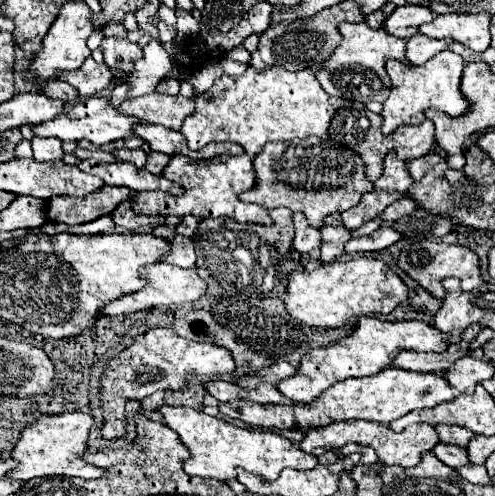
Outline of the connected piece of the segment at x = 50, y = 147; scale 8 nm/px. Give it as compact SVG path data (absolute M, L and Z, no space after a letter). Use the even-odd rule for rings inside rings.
M34 138L32 140L32 150L36 160L62 160L64 150L62 150L62 140L44 140L44 138Z

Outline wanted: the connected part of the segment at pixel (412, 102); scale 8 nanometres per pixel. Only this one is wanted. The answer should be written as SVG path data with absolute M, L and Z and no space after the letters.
M444 50L436 54L422 66L404 66L398 60L388 60L386 72L392 78L392 88L390 88L390 96L384 102L384 110L382 110L382 118L384 118L382 132L384 134L396 132L400 124L420 124L426 118L424 112L428 108L438 108L446 112L448 116L462 116L472 106L468 98L464 98L464 94L460 92L460 76L464 72L464 60L460 54L452 50Z

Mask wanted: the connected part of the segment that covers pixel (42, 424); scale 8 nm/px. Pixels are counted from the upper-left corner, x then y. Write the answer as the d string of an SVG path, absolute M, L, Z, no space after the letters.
M64 412L56 416L40 416L34 424L24 428L12 458L18 460L18 468L8 472L10 478L16 480L32 480L40 476L78 476L78 478L100 478L104 474L102 468L84 462L84 452L88 450L88 434L94 426L94 418L84 412Z

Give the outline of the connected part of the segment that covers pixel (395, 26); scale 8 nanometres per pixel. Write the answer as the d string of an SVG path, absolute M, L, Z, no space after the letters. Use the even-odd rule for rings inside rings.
M400 6L396 8L388 20L384 20L384 30L392 36L398 36L398 38L412 38L414 34L418 34L418 28L420 24L424 22L432 22L434 20L434 14L430 8L420 8L420 6Z

